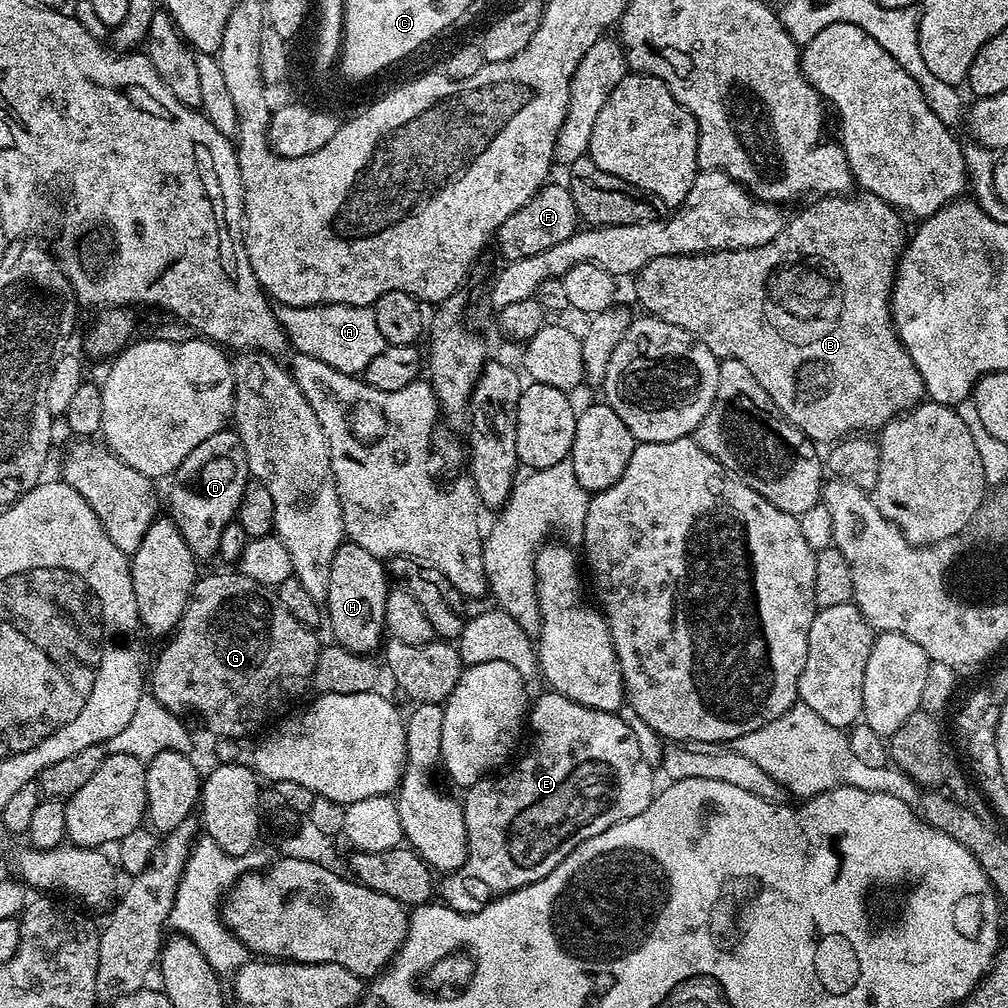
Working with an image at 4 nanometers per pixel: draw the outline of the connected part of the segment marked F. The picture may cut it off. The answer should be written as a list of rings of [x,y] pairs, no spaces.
[[[545,183],[543,188],[539,188],[534,198],[530,198],[530,202],[522,206],[522,210],[510,214],[510,218],[506,218],[506,222],[502,222],[502,226],[495,232],[496,248],[504,255],[505,261],[521,260],[542,254],[550,250],[550,246],[566,242],[566,238],[570,238],[578,230],[576,207],[567,187],[563,183],[552,183]]]

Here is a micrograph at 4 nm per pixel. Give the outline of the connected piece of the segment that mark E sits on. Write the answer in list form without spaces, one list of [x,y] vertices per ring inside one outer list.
[[[544,690],[544,693],[537,700],[535,697],[531,701],[530,711],[526,716],[526,728],[527,731],[532,731],[532,741],[529,742],[524,757],[517,762],[516,768],[509,767],[507,769],[509,772],[505,776],[489,774],[463,793],[462,805],[465,816],[466,838],[468,839],[468,853],[466,854],[465,864],[458,871],[460,881],[457,884],[452,881],[452,878],[442,879],[444,881],[441,884],[439,881],[438,896],[443,903],[449,906],[468,906],[464,904],[470,903],[475,898],[476,884],[485,884],[486,887],[493,888],[493,893],[503,894],[512,892],[515,888],[538,882],[542,878],[546,878],[546,874],[550,874],[550,870],[554,870],[554,866],[558,866],[558,862],[562,862],[562,858],[566,858],[575,848],[582,846],[582,842],[602,834],[602,830],[610,830],[610,826],[614,826],[618,822],[626,822],[626,818],[634,818],[634,814],[642,814],[642,810],[646,810],[646,806],[650,806],[652,797],[658,791],[658,784],[652,781],[652,768],[648,765],[643,750],[640,749],[640,740],[636,737],[635,730],[622,717],[623,715],[615,712],[599,712],[593,708],[587,708],[551,690]]]

